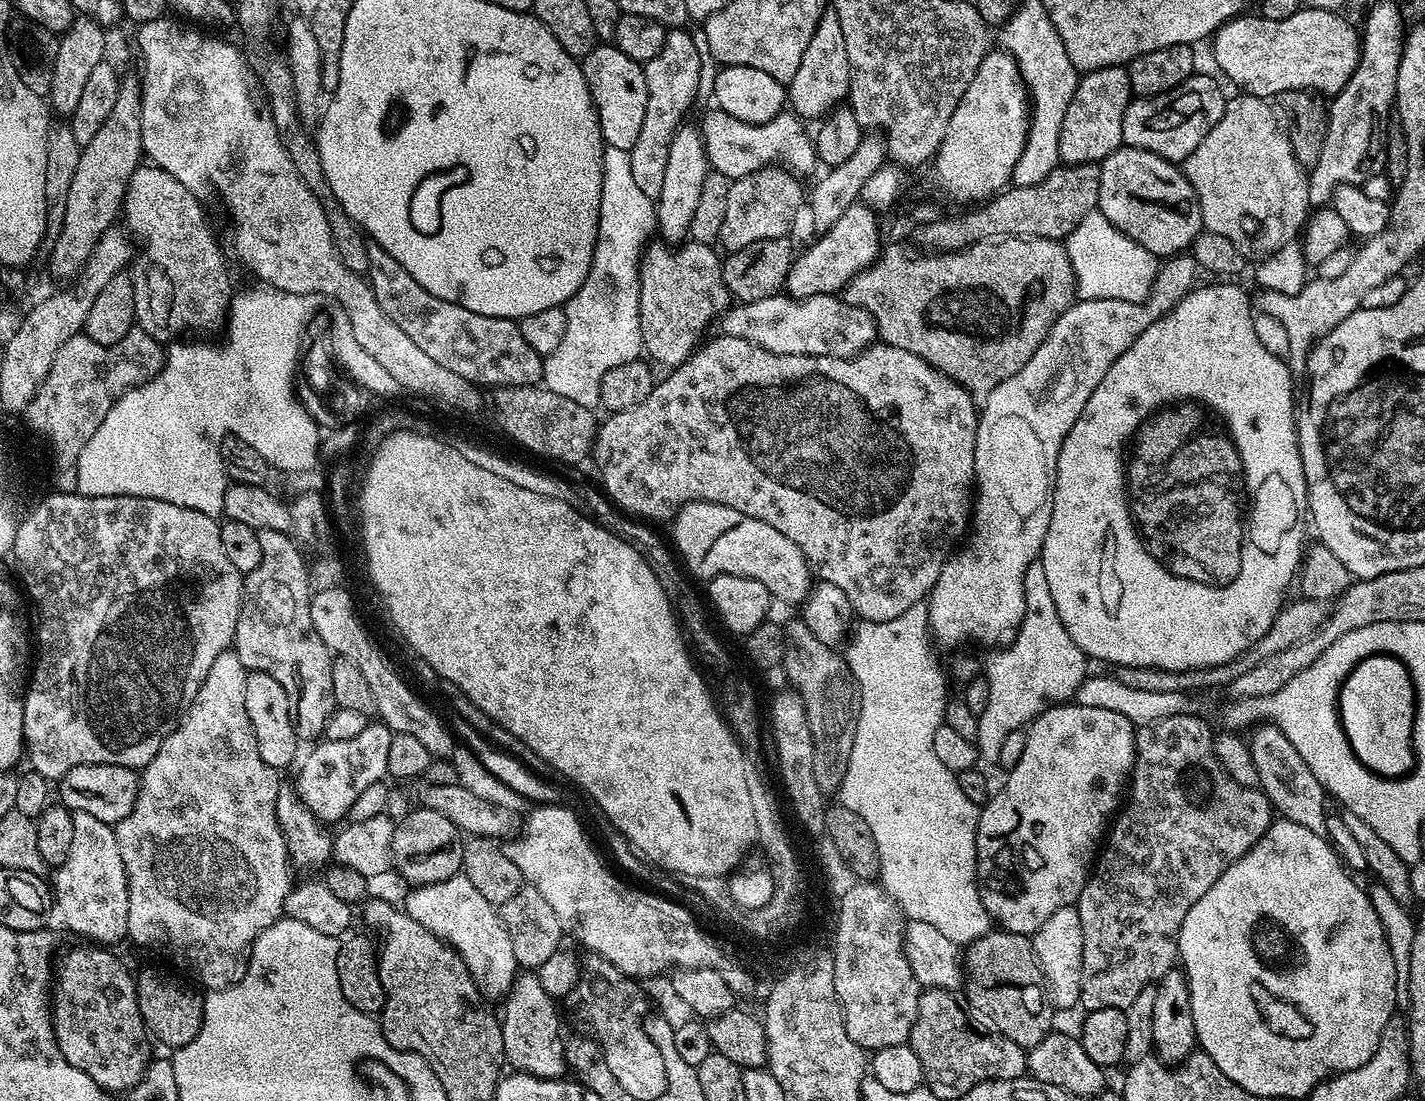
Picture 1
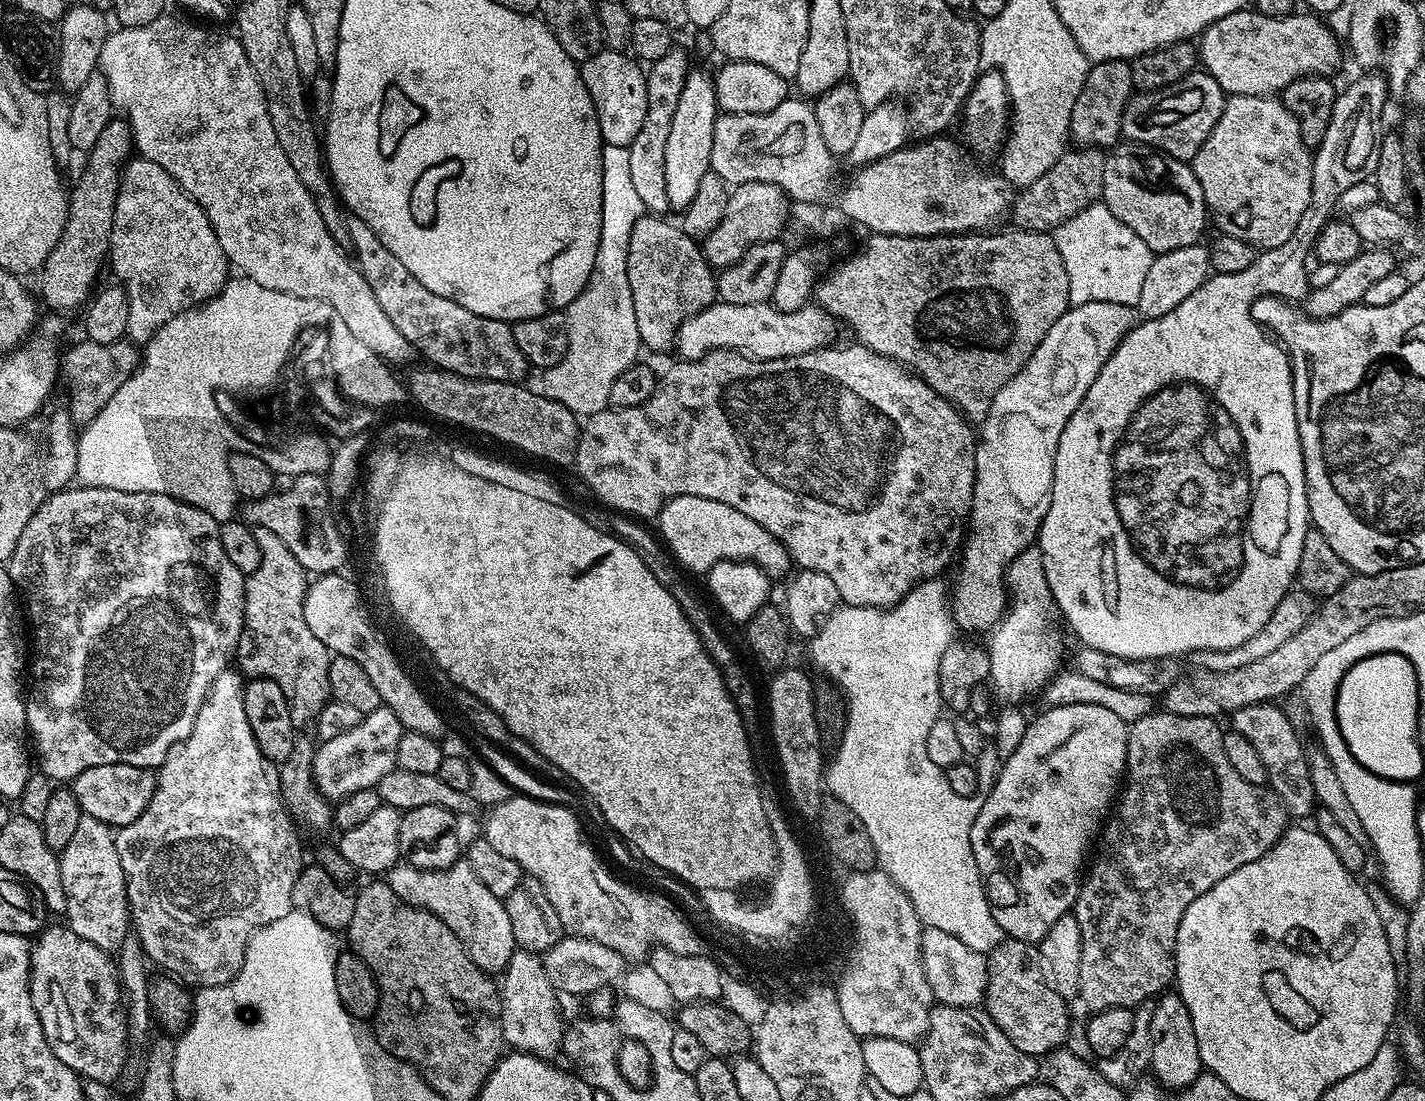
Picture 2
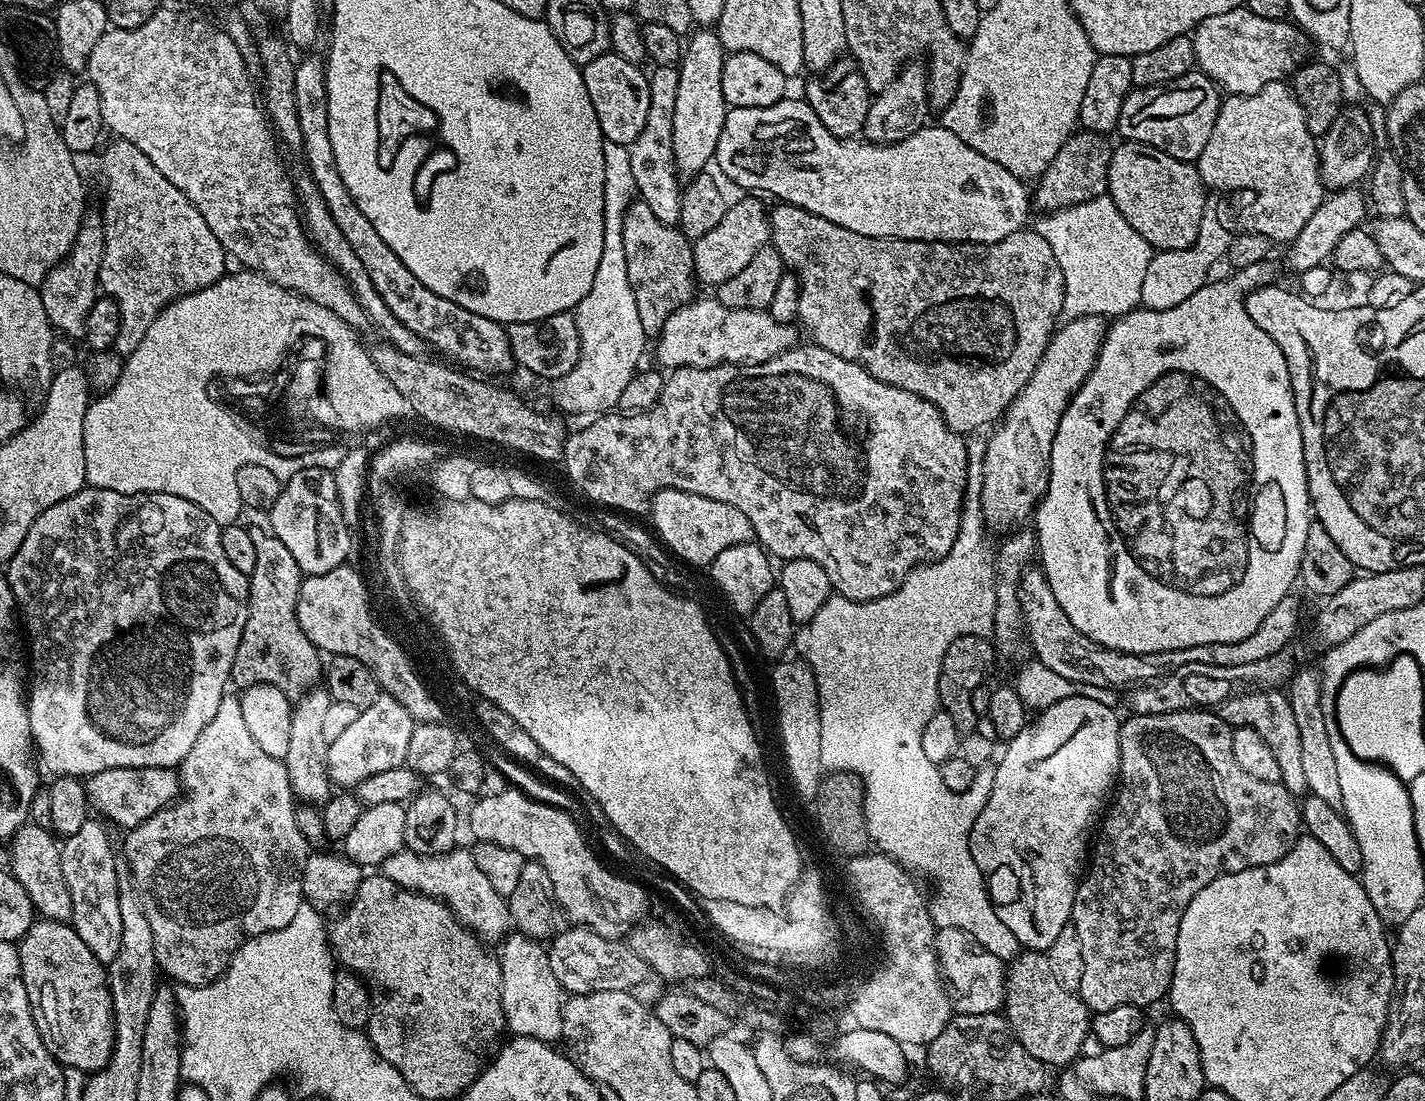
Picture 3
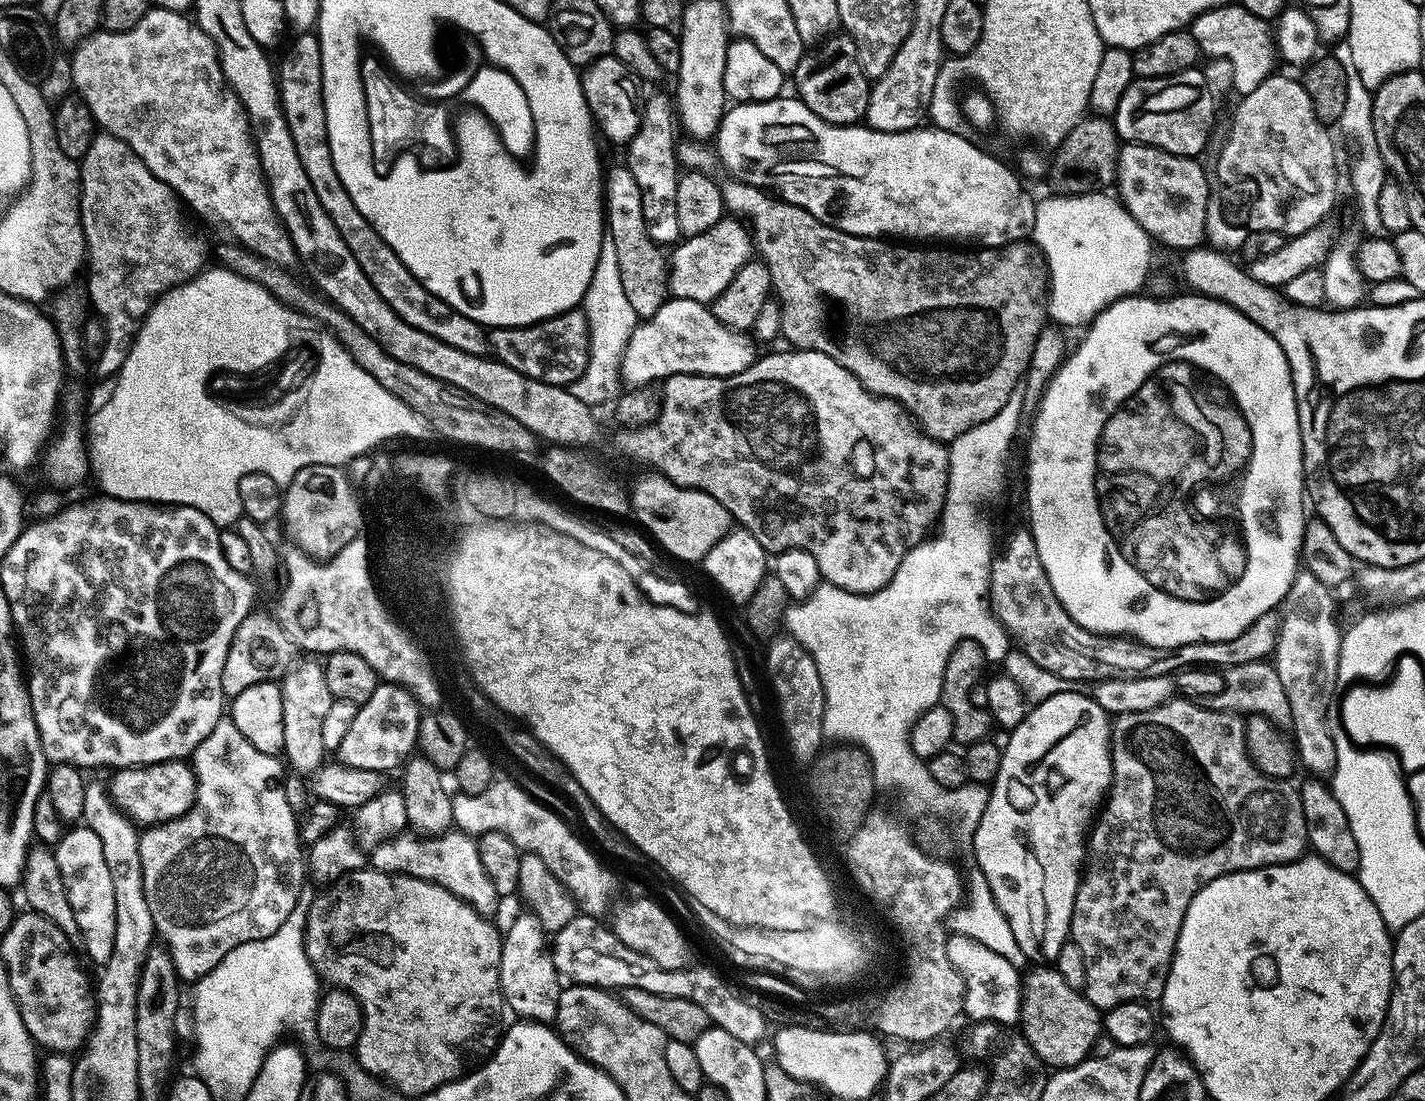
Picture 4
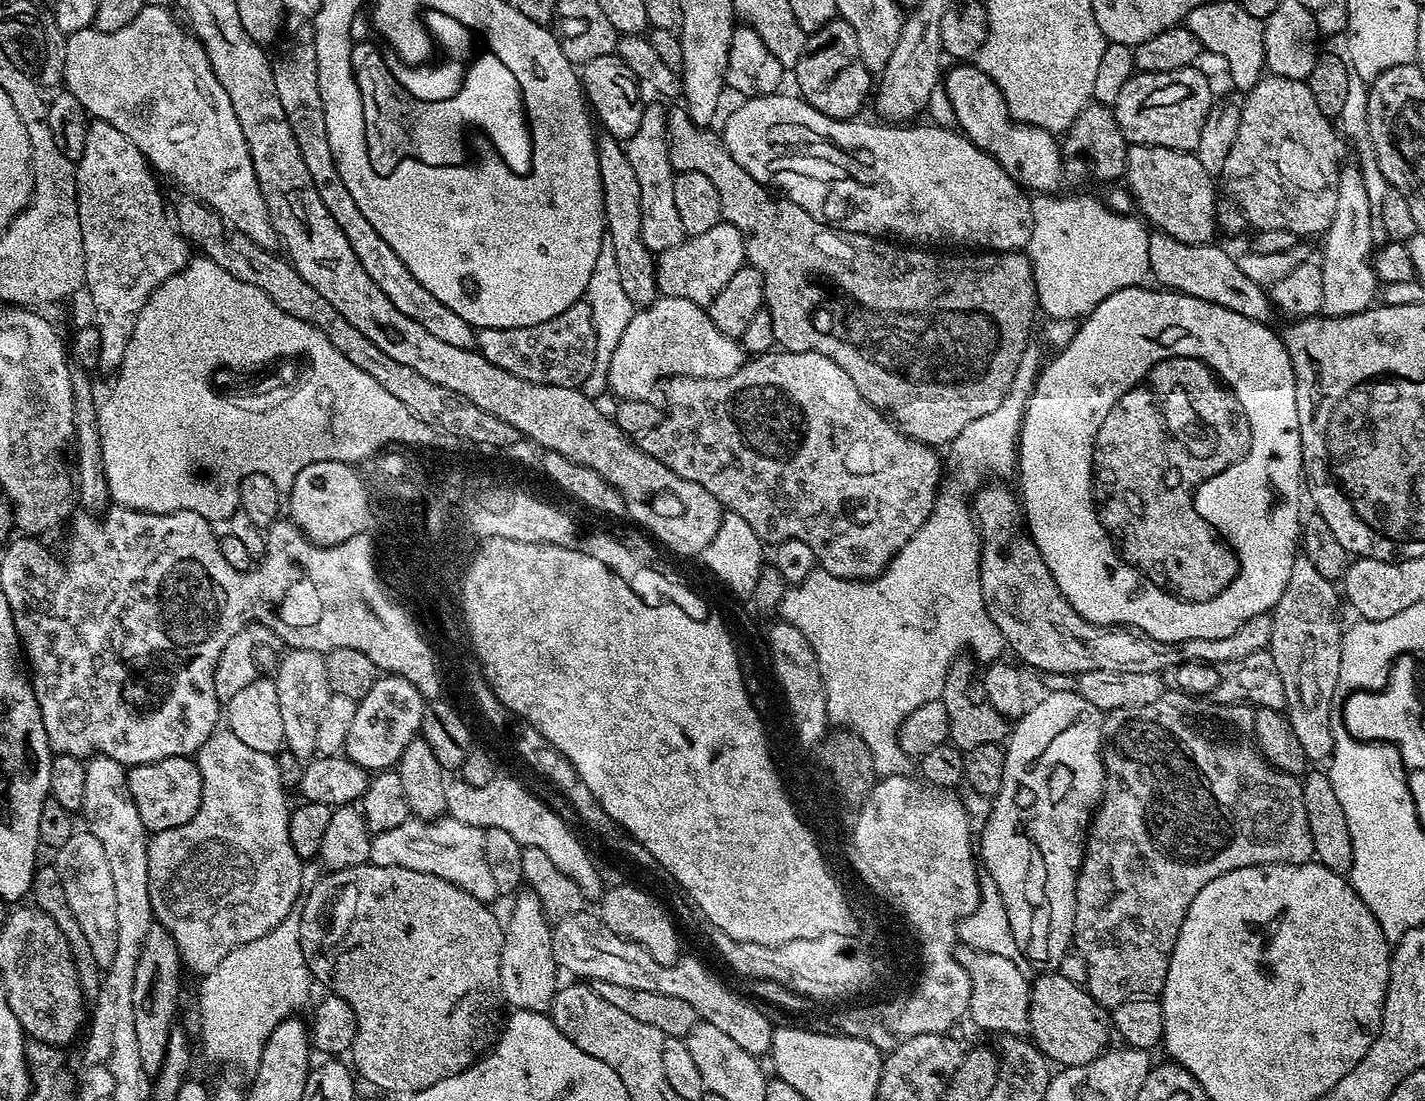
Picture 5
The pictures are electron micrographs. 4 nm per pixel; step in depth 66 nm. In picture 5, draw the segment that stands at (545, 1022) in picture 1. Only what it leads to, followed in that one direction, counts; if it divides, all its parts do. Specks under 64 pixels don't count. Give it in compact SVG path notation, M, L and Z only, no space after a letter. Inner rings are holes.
M530 890L521 891L512 902L512 913L509 914L508 920L506 916L504 924L500 995L507 1003L509 1000L513 1004L513 1009L547 1013L558 991L558 965L552 953L553 925L542 910L542 902L538 902L538 898Z

